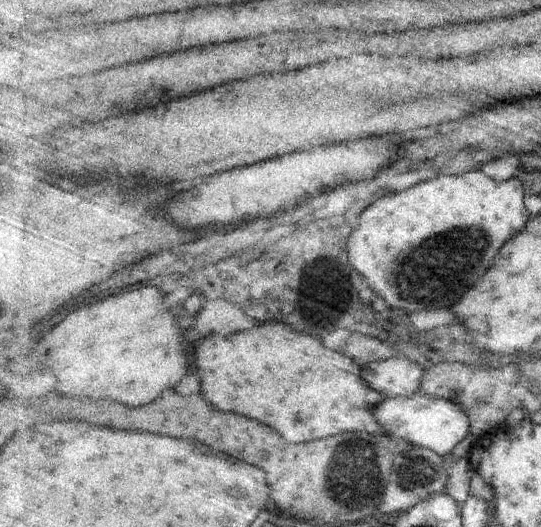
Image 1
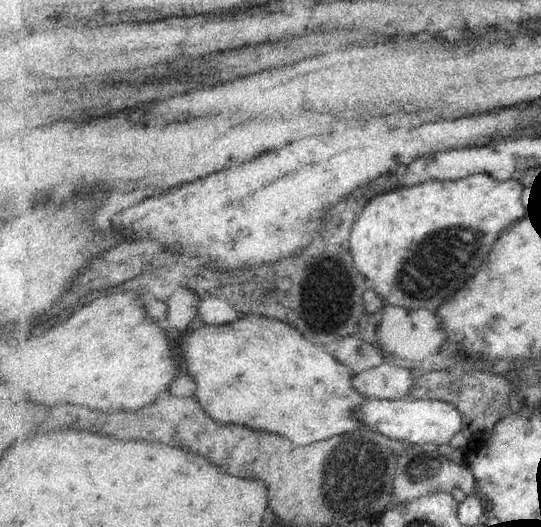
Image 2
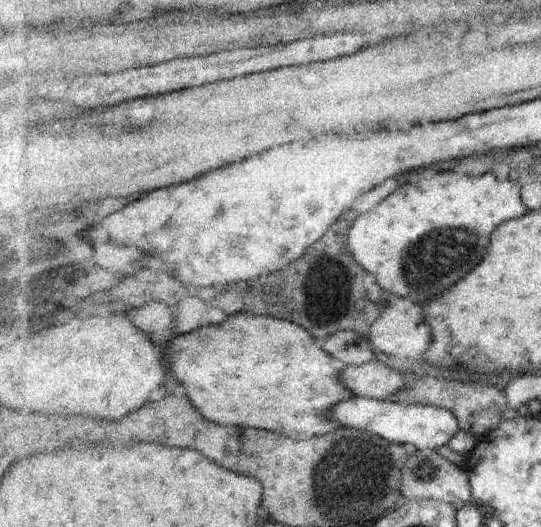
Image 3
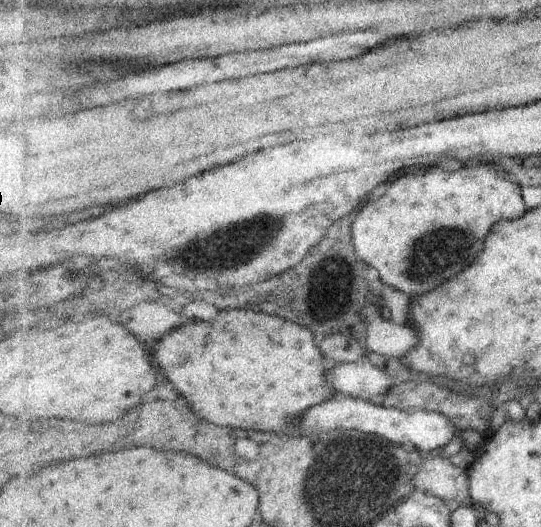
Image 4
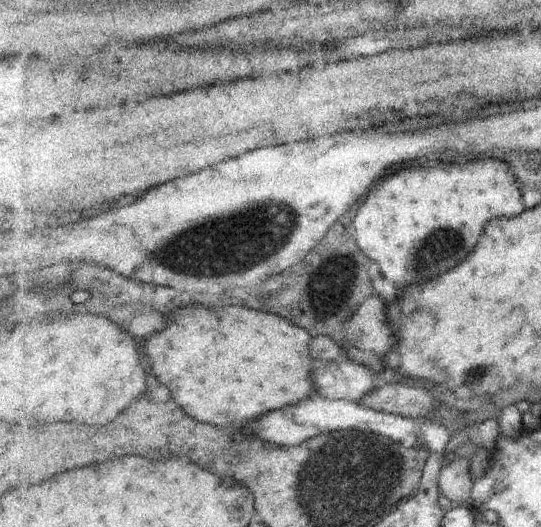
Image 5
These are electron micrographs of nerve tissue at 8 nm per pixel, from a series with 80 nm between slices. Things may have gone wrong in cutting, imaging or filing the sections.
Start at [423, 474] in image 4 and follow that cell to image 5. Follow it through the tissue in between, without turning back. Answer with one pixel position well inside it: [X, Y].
[456, 482]

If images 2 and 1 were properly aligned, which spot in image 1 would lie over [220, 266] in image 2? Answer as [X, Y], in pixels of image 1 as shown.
[225, 269]

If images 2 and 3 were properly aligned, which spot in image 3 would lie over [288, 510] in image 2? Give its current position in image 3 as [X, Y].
[284, 506]

